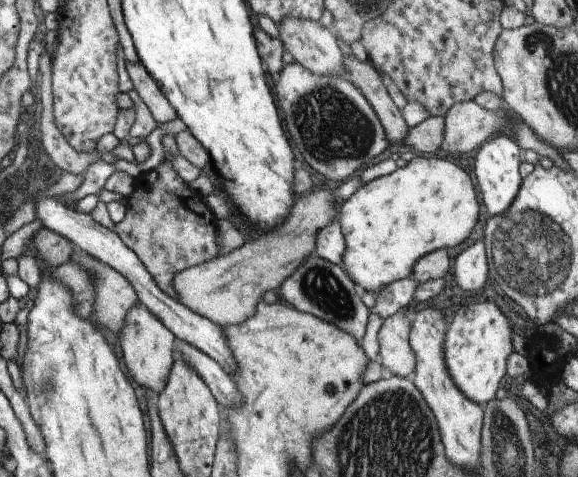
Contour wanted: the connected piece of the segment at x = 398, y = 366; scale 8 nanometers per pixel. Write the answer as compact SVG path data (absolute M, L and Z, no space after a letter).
M401 310L384 320L377 334L382 366L402 378L413 377L415 371L415 354L409 343L411 321Z

